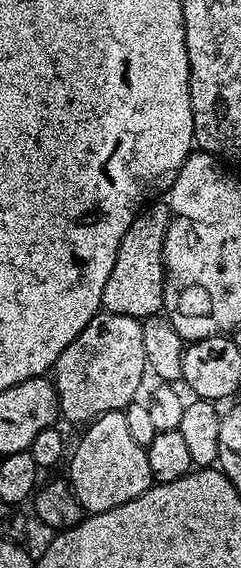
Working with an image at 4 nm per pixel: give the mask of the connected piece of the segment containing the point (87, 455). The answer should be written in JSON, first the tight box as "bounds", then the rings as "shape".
{"bounds":[67,410,153,514],"shape":[[[122,410],[106,412],[87,423],[84,435],[76,442],[76,451],[67,459],[67,481],[78,496],[80,507],[88,514],[101,514],[118,504],[126,504],[153,485],[150,460],[145,447],[130,437],[130,427]]]}

